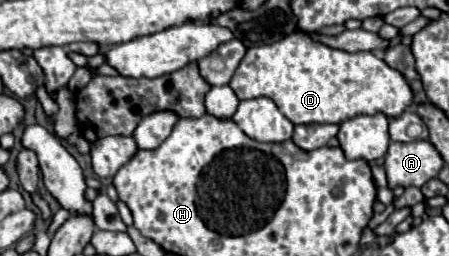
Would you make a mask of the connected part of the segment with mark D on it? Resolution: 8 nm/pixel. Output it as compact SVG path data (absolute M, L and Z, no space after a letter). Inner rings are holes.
M294 32L270 46L252 46L248 48L244 60L240 62L238 70L230 80L230 88L240 100L268 96L280 108L280 112L292 124L342 124L348 118L360 114L376 114L382 112L388 118L398 118L410 104L412 104L412 90L404 76L390 68L382 58L372 52L358 52L350 54L344 50L334 50L314 42L304 32Z

